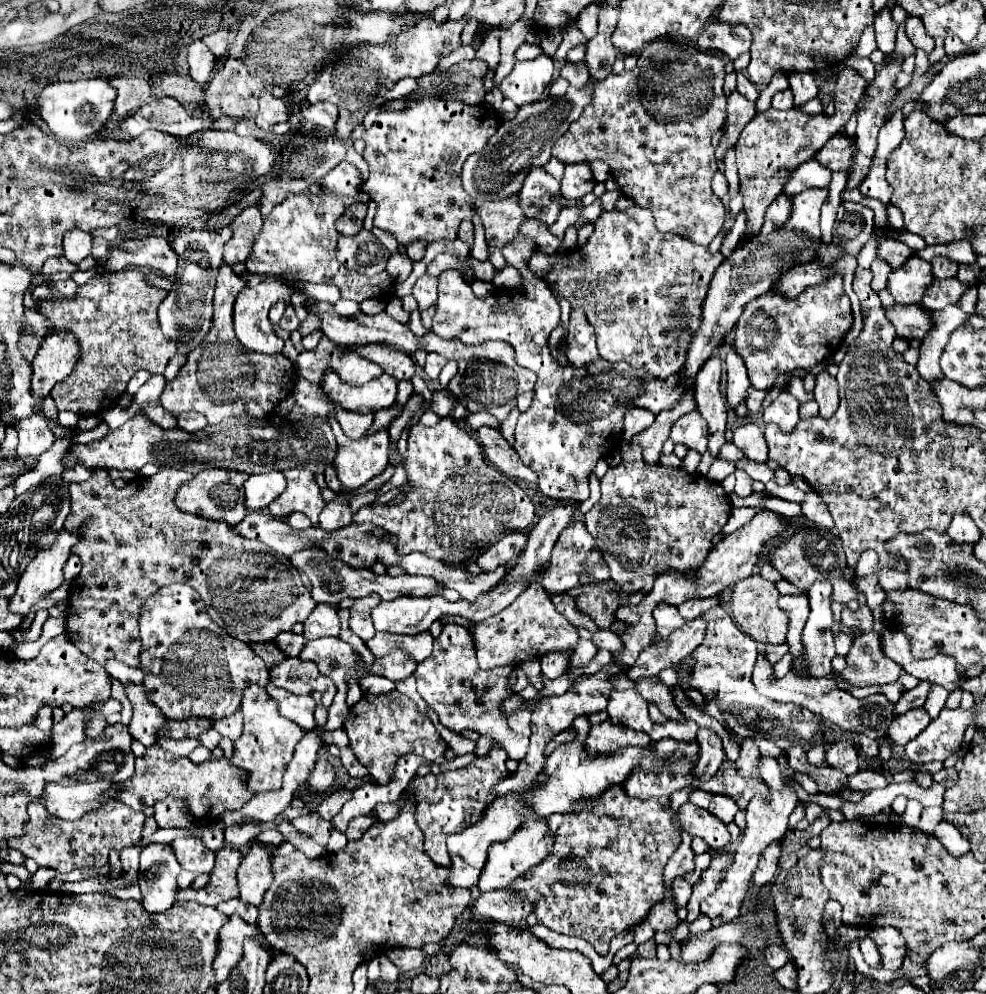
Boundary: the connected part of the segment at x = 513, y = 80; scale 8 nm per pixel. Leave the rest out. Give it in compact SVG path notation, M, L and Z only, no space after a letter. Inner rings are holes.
M546 55L539 56L539 61L515 62L511 73L503 78L499 90L503 92L503 98L513 100L517 106L535 102L543 96L554 74L555 62Z

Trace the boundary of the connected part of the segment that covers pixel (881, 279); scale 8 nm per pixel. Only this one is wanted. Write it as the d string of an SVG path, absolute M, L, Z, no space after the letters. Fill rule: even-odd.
M873 260L873 264L871 264L871 272L873 272L873 282L871 282L873 290L881 290L881 288L885 288L885 284L887 284L887 274L891 272L891 266L889 266L887 262Z

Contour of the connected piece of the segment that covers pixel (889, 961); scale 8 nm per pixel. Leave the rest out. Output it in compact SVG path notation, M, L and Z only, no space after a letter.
M881 926L881 928L869 930L869 938L875 940L875 944L881 952L883 968L899 970L907 956L907 944L905 944L901 932L893 926Z

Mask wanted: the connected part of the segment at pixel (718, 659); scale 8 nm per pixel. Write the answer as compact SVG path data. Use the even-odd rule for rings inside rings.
M715 606L703 614L707 622L707 634L703 644L693 652L697 664L691 672L689 686L699 690L705 698L719 694L719 708L723 714L731 716L731 730L745 738L769 738L775 740L781 750L787 750L787 740L807 744L821 726L821 718L811 710L795 704L779 704L769 698L761 698L751 682L753 664L757 658L757 644L745 632L741 632L731 616Z

